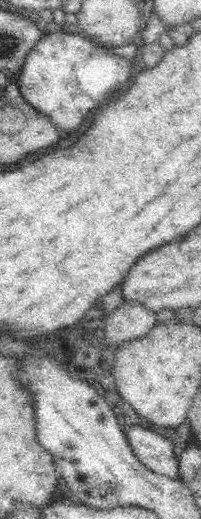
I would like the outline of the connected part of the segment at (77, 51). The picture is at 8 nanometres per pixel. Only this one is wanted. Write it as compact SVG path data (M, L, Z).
M46 32L45 36L38 41L38 46L35 46L26 57L24 66L22 67L21 73L19 74L19 86L21 87L22 96L38 111L42 114L45 114L50 118L50 122L52 124L56 124L57 128L60 130L66 130L66 132L74 132L74 130L78 130L80 126L82 126L82 122L86 120L86 116L94 110L94 108L98 108L98 106L103 107L105 104L113 100L112 96L114 96L114 92L122 92L122 86L126 86L128 84L128 80L130 80L130 76L132 76L132 68L134 68L134 72L136 72L135 67L132 66L132 63L128 61L128 59L122 56L116 56L112 52L112 49L103 46L102 44L96 44L92 42L92 40L86 36L78 35L78 34L50 34L50 32Z

